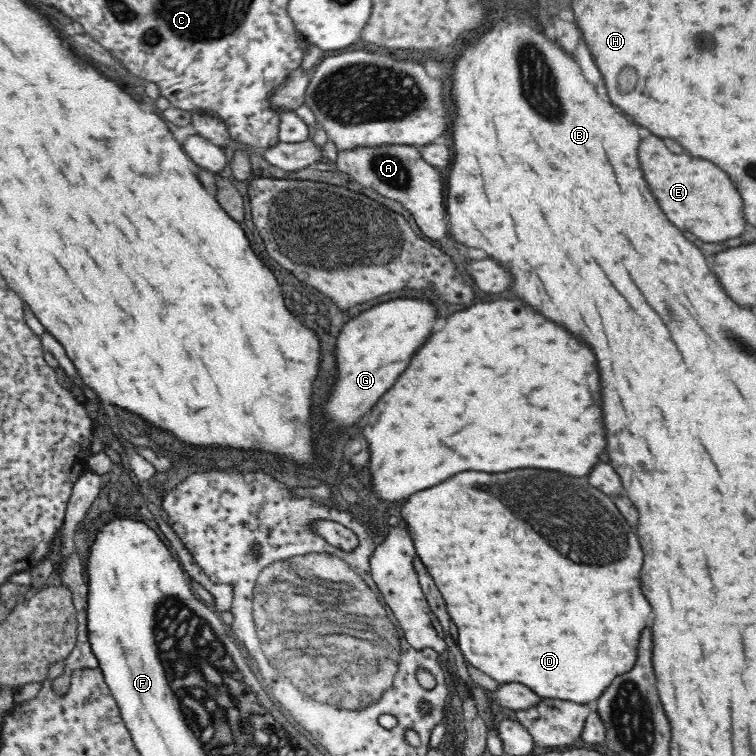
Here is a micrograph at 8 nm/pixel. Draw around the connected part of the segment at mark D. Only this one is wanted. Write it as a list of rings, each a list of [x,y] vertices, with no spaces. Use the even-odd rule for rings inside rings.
[[[522,468],[522,470],[516,470],[516,472],[502,472],[502,474],[492,474],[492,476],[488,476],[486,472],[460,472],[460,474],[444,480],[442,484],[436,484],[434,488],[412,494],[404,502],[400,512],[402,512],[402,518],[408,526],[407,531],[414,548],[416,548],[416,556],[422,560],[428,574],[434,578],[434,584],[438,586],[442,598],[446,600],[446,608],[448,608],[454,624],[458,626],[457,645],[464,652],[465,660],[472,662],[476,668],[480,668],[488,676],[492,676],[497,683],[504,684],[506,682],[506,684],[510,684],[514,682],[522,684],[524,687],[528,686],[528,689],[538,697],[593,705],[617,676],[620,676],[626,670],[629,671],[635,665],[638,654],[638,640],[640,640],[640,634],[646,628],[648,618],[650,618],[650,604],[640,592],[642,550],[640,550],[640,544],[638,544],[638,538],[636,538],[634,530],[628,526],[628,522],[616,510],[612,499],[608,498],[604,492],[596,490],[594,486],[588,486],[588,480],[584,476],[576,478],[576,476],[566,476],[562,472],[540,470],[540,468]],[[578,532],[584,538],[590,538],[590,534],[594,534],[594,538],[590,538],[592,542],[590,544],[578,542]]]

